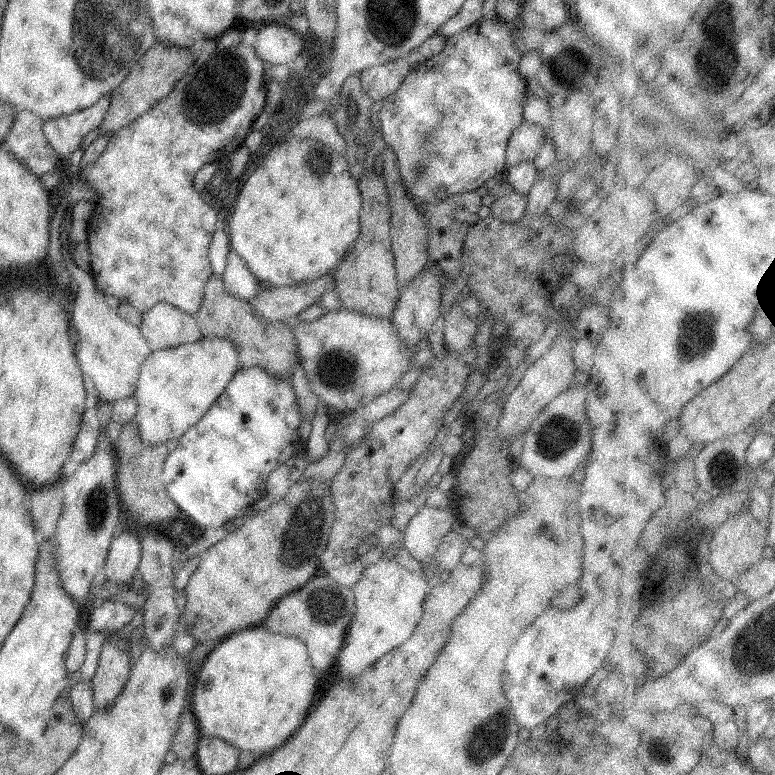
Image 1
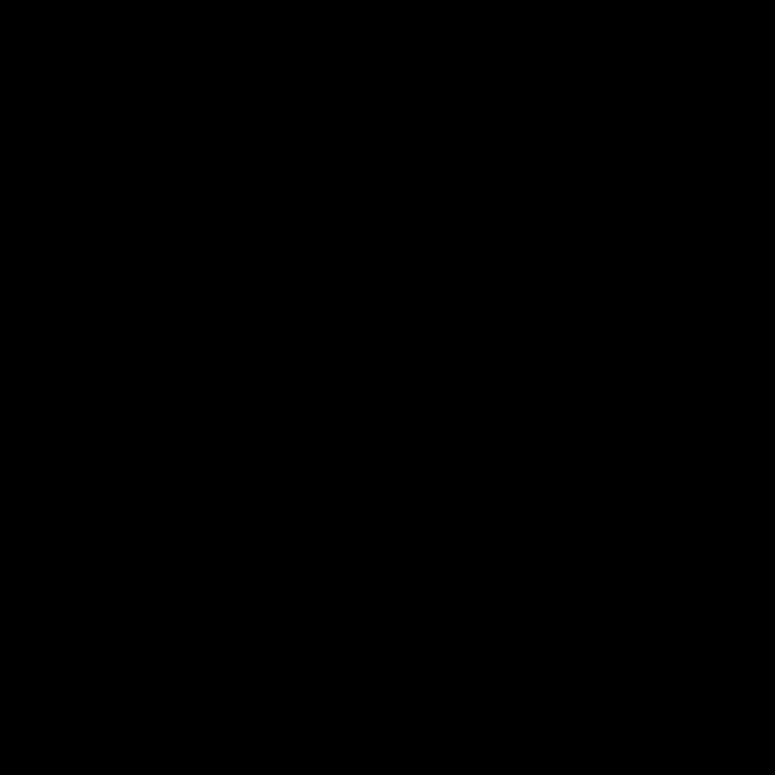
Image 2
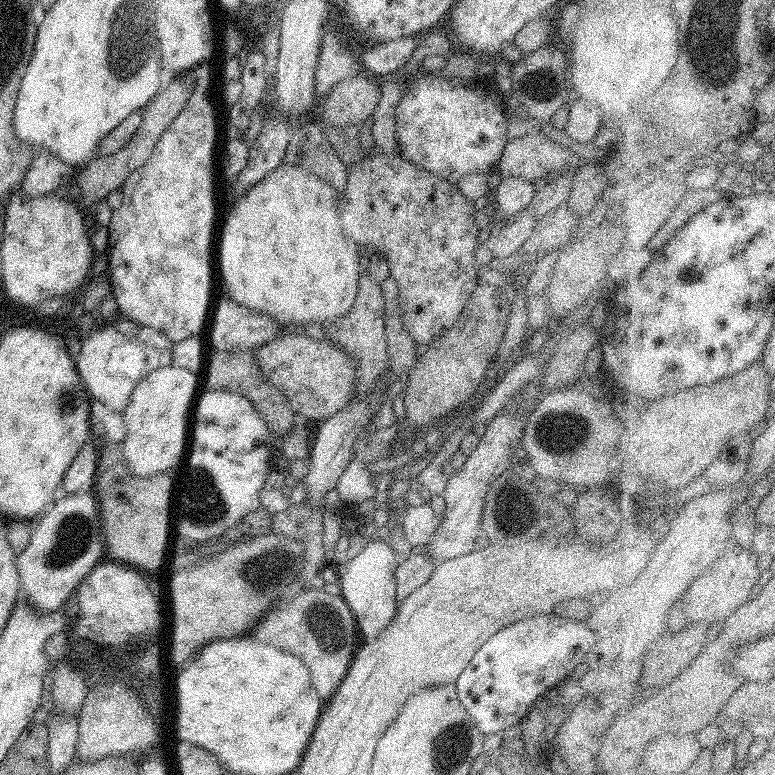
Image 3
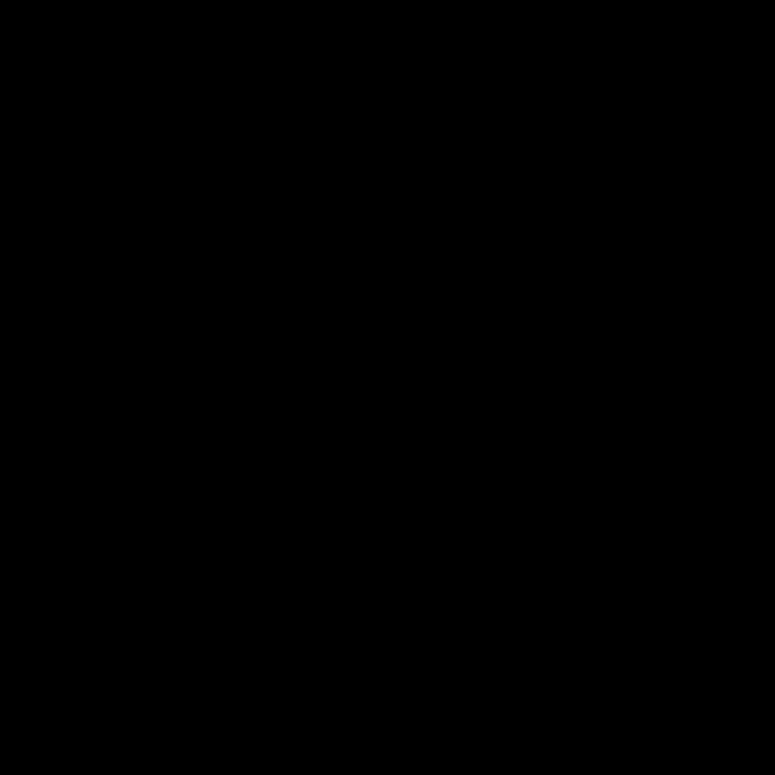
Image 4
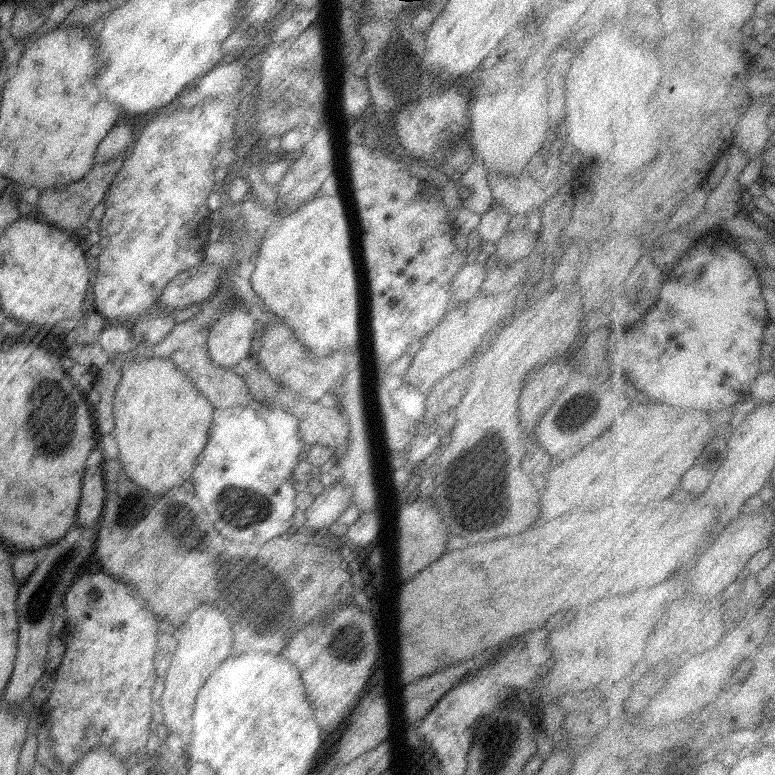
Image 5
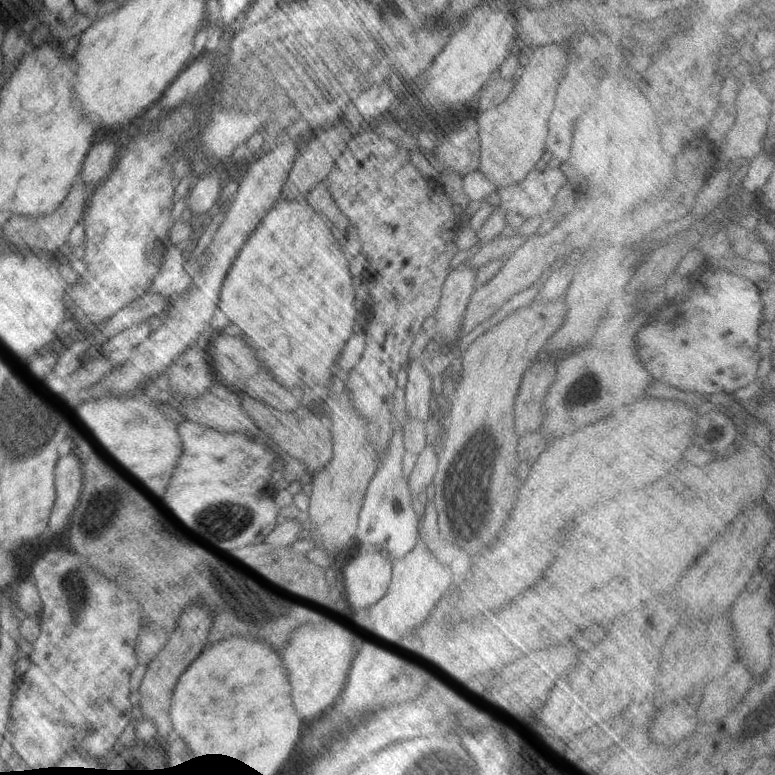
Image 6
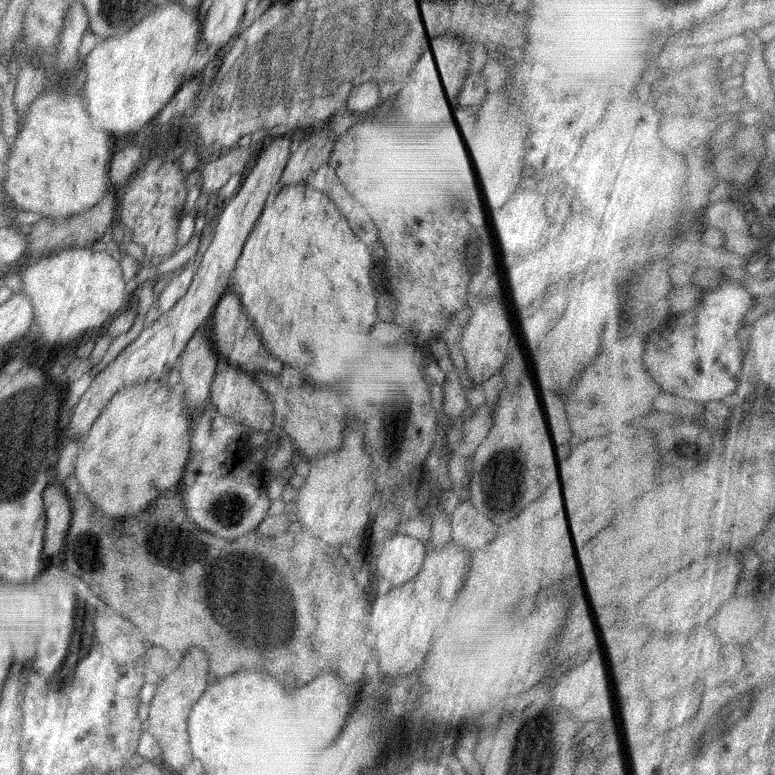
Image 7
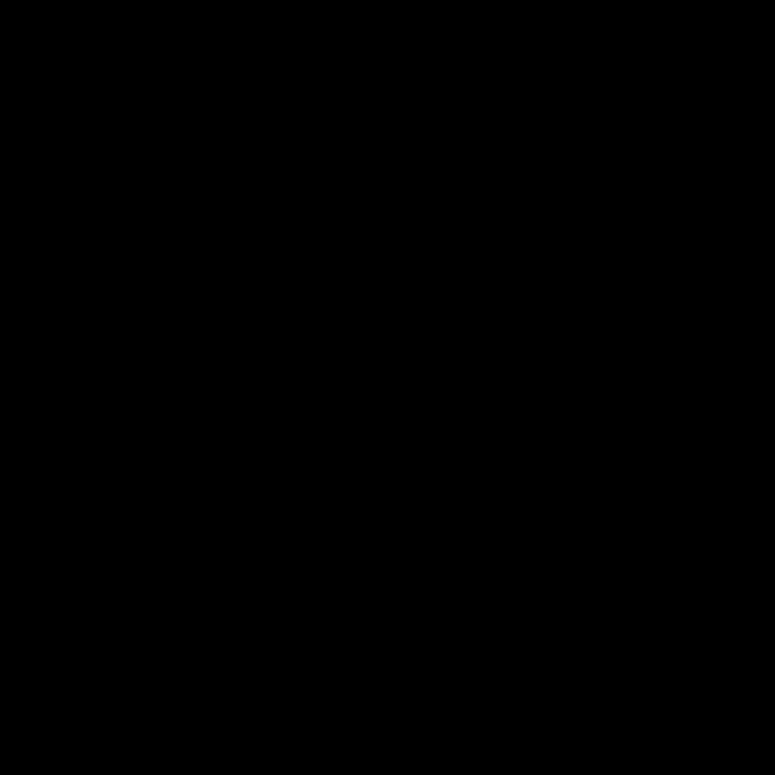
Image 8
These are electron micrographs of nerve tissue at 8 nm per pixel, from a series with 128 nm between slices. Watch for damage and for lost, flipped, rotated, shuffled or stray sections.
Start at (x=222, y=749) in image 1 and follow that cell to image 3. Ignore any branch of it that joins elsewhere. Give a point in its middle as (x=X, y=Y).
(x=195, y=771)

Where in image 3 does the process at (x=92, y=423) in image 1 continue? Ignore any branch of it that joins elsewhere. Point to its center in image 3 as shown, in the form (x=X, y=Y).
(x=78, y=479)

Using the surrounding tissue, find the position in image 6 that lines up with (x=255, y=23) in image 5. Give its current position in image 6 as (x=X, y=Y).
(x=232, y=9)

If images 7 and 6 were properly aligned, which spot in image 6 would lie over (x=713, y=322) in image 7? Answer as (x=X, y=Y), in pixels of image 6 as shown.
(x=723, y=322)

